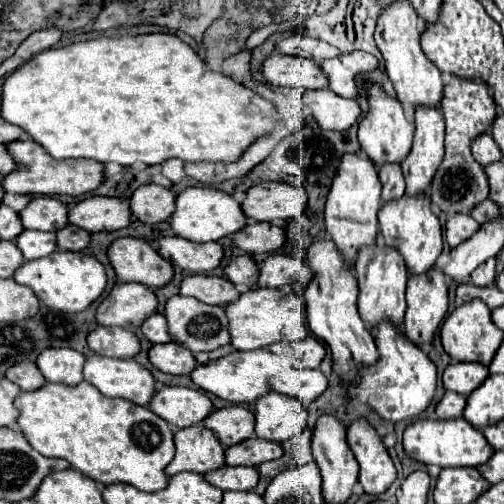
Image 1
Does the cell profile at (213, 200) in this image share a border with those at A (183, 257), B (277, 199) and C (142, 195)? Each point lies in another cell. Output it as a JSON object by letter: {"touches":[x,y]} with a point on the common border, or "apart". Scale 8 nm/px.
{"A":{"touches":[194,241]},"B":{"touches":[243,213]},"C":{"touches":[173,208]}}

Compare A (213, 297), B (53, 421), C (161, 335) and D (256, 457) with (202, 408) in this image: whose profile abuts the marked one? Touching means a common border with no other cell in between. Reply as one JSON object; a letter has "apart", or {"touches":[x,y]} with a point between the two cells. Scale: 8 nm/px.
{"A":"apart","B":{"touches":[160,417]},"C":"apart","D":"apart"}

